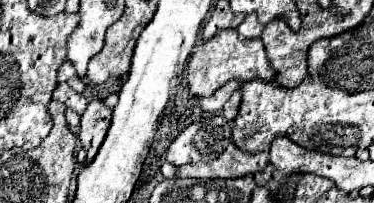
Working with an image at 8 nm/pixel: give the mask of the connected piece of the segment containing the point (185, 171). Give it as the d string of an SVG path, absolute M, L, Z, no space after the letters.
M230 144L216 160L186 164L176 170L176 178L238 178L254 172L262 172L268 166L268 152L248 154L236 144Z

